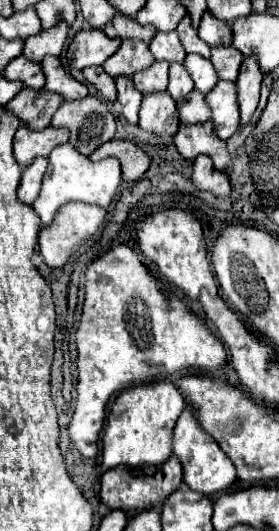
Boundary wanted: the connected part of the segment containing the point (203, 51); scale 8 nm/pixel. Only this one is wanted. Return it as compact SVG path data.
M184 16L184 20L178 24L176 32L178 32L180 42L182 42L182 46L184 46L184 50L186 50L188 54L200 54L200 56L204 56L204 58L210 56L210 46L204 44L204 42L198 38L196 30L190 26L190 16Z

